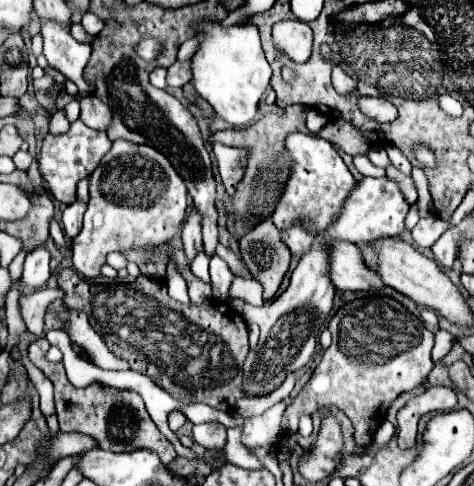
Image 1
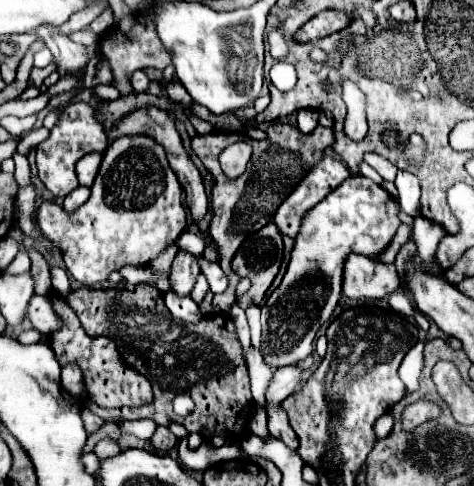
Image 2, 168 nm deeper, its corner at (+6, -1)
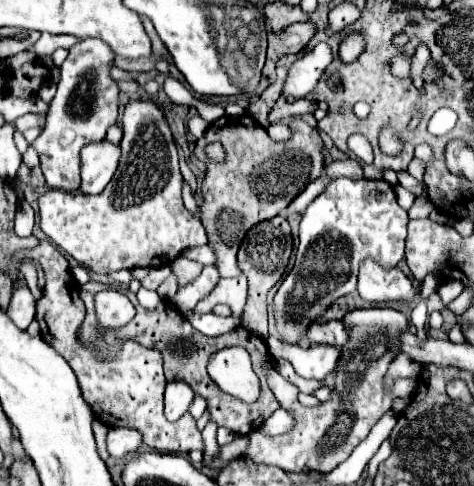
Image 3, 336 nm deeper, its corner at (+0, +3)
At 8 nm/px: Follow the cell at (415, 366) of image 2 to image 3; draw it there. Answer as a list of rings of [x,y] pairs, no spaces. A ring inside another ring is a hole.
[[[398,354],[392,364],[388,366],[388,374],[384,376],[384,386],[392,386],[392,380],[396,378],[418,378],[422,372],[422,366],[410,360],[406,354]]]

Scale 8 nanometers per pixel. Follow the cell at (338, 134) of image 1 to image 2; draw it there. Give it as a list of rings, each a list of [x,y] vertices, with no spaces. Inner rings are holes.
[[[274,122],[266,128],[264,140],[246,137],[244,139],[253,146],[252,158],[248,162],[246,172],[240,178],[228,180],[220,170],[218,154],[228,144],[234,144],[234,134],[214,130],[210,134],[192,138],[192,150],[196,152],[196,156],[202,160],[202,164],[208,168],[208,172],[216,180],[216,184],[212,188],[212,202],[210,202],[210,208],[212,208],[210,234],[212,234],[212,240],[216,242],[218,250],[220,250],[218,262],[229,278],[228,288],[213,296],[212,308],[215,314],[228,314],[230,306],[236,302],[234,288],[241,278],[232,272],[230,262],[232,262],[236,250],[240,248],[240,244],[246,240],[248,234],[258,232],[262,226],[266,226],[272,220],[274,210],[288,198],[288,194],[294,190],[294,186],[310,172],[312,164],[316,164],[322,158],[324,148],[334,144],[332,128],[318,125],[312,134],[302,134],[296,126],[280,124],[280,122]]]

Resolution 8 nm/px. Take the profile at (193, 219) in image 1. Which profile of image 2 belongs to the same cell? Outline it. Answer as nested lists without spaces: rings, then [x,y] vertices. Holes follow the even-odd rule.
[[[180,250],[178,256],[174,258],[172,270],[170,270],[170,280],[172,280],[172,290],[180,296],[188,296],[194,288],[196,278],[200,276],[200,266],[198,258],[192,256],[186,250]]]

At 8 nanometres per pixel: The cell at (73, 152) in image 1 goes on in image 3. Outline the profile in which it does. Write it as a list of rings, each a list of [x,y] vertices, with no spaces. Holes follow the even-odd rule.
[[[88,38],[74,44],[68,58],[60,66],[62,76],[58,82],[58,92],[50,102],[46,126],[30,144],[40,156],[46,184],[54,190],[76,192],[80,188],[80,148],[90,142],[104,140],[108,126],[116,124],[120,90],[116,80],[110,76],[112,62],[112,50],[102,40]]]

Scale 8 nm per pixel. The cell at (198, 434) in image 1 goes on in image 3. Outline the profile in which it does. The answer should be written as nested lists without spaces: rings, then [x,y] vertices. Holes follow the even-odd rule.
[[[172,380],[166,384],[164,394],[164,414],[168,420],[178,420],[182,414],[188,412],[190,402],[194,400],[192,388],[182,380]]]

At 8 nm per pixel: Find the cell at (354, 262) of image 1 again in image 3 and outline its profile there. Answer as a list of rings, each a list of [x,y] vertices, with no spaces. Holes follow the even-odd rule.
[[[372,260],[362,262],[358,274],[358,292],[366,302],[404,302],[412,304],[416,300],[414,286],[410,278],[400,270],[384,270]]]

